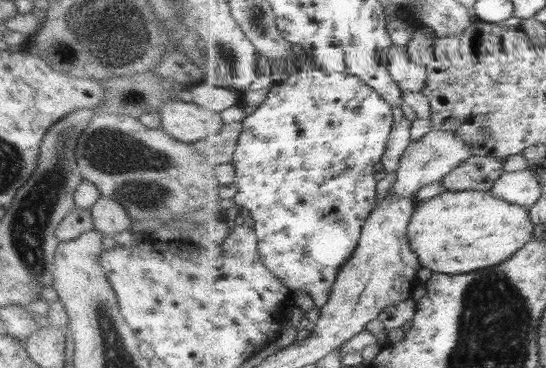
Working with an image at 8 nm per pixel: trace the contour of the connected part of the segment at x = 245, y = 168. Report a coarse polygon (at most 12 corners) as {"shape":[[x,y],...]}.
{"shape":[[361,77],[284,80],[232,162],[260,256],[321,311],[395,125]]}

